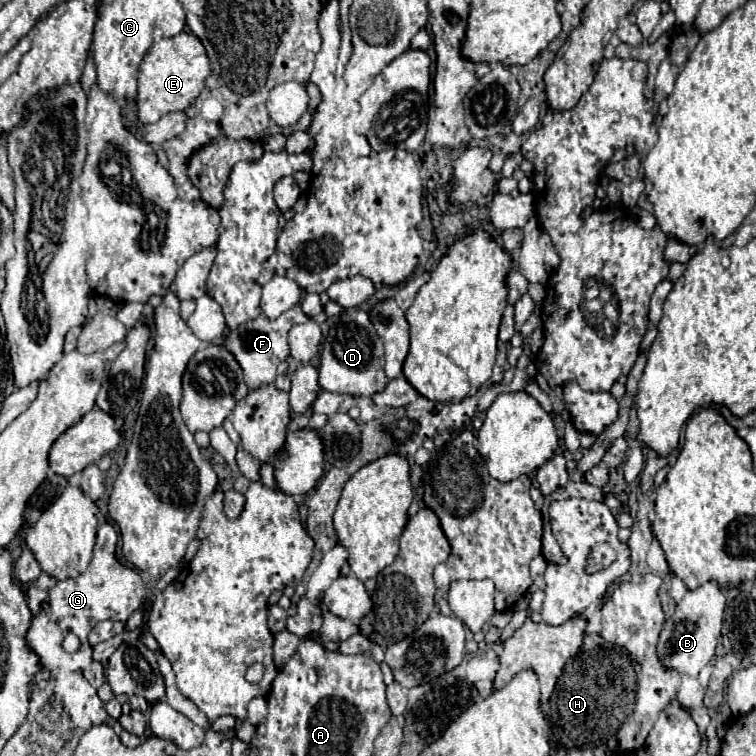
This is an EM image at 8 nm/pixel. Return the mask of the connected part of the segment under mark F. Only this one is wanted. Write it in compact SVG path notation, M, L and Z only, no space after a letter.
M292 307L290 311L282 313L278 319L266 319L266 317L256 317L250 323L238 325L234 329L228 329L228 333L224 335L224 341L220 345L226 347L226 351L230 351L234 355L234 359L238 361L242 373L244 373L244 383L248 389L256 389L268 383L274 383L276 379L276 367L280 361L288 359L288 343L286 343L286 333L292 325L296 323L304 323L306 317L300 311L300 307Z

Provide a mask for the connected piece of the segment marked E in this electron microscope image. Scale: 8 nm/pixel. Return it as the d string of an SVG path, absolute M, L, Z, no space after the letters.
M182 31L168 39L154 39L150 51L146 51L138 69L136 121L146 125L158 121L164 113L186 111L186 107L202 91L208 73L210 73L210 63L204 53L204 47L188 31Z

